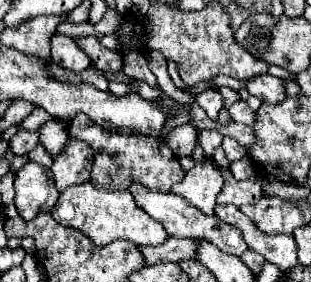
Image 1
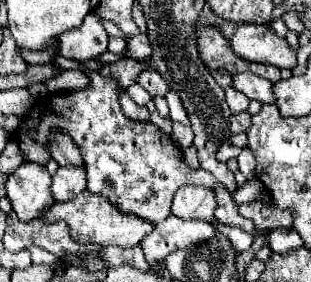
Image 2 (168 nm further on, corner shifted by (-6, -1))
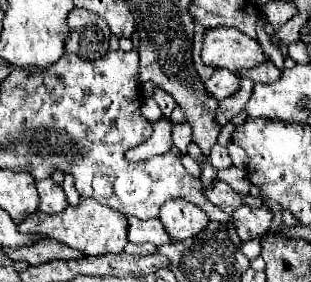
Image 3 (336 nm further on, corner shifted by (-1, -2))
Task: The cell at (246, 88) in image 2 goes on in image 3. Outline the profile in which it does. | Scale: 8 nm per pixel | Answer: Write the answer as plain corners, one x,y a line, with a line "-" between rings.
218,68
206,82
206,90
210,90
210,94
214,94
218,100
228,98
240,90
240,78
226,68

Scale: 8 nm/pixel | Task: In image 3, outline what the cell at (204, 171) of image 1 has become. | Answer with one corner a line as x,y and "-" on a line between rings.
174,198
166,202
160,210
160,220
166,226
166,232
174,242
192,238
194,234
200,234
208,224
208,214
184,198

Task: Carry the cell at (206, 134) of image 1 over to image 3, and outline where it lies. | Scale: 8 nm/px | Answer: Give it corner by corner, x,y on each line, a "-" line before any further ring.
216,144
216,146
212,148
212,154
210,154
210,164
212,164
216,170
222,170
222,168
232,166
232,158
230,158
230,154
228,154
228,148

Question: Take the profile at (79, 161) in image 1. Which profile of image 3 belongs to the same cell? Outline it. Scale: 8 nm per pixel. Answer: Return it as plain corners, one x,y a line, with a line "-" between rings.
50,178
38,180
36,188
38,188
38,194
40,194
38,210
42,210
46,214
58,214
68,206
68,200
66,200
62,186
56,184
54,180
50,180

